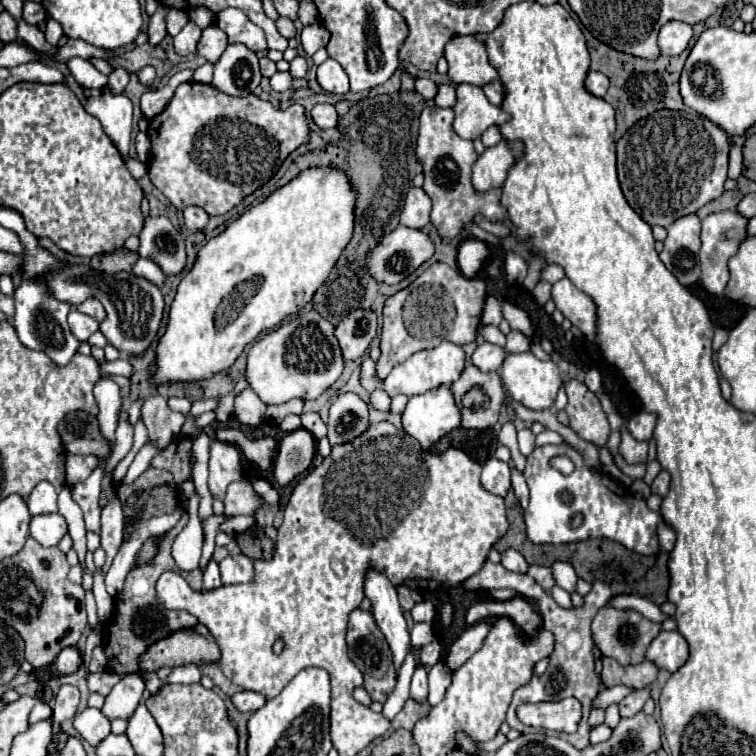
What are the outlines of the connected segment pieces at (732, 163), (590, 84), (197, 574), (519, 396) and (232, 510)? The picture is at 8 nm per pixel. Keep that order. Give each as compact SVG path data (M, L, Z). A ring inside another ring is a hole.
M733 145L729 151L729 177L737 179L743 169L743 157L741 157L741 147Z
M589 71L587 77L585 77L585 89L595 95L595 97L603 97L607 93L607 87L609 87L609 79L599 73L599 71Z
M183 515L181 521L165 533L163 541L159 543L159 551L157 555L153 557L151 563L143 565L143 567L137 567L133 571L129 571L127 579L125 579L125 589L115 597L115 607L117 607L117 615L111 617L111 621L107 621L103 625L103 649L105 649L105 655L109 659L109 669L113 673L133 673L139 669L139 657L153 645L157 643L159 639L163 637L169 637L181 629L191 629L197 625L197 619L185 611L169 611L169 609L161 609L161 605L153 605L157 603L157 597L155 597L155 583L157 583L157 577L163 573L163 571L177 571L195 591L201 589L201 579L203 579L203 569L195 569L195 571L181 571L173 557L171 557L171 545L177 537L177 533L187 525L189 517Z
M521 351L521 353L509 353L499 369L499 375L507 387L507 391L511 393L511 397L519 403L523 403L529 409L549 409L555 401L555 395L559 391L559 387L563 385L561 381L561 373L559 367L553 361L541 361L537 359L531 351Z
M235 481L227 487L223 503L225 503L225 515L247 515L257 511L259 495L245 481Z

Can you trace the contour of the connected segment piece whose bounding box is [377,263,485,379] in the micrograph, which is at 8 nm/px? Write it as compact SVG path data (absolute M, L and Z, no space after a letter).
M433 263L417 281L413 281L407 289L395 293L383 309L383 333L381 333L381 359L377 361L377 377L385 379L389 371L409 359L413 353L421 349L433 349L443 339L451 341L455 345L465 345L475 341L477 325L481 321L481 311L485 305L485 279L483 277L465 277L461 271L451 269L447 263Z

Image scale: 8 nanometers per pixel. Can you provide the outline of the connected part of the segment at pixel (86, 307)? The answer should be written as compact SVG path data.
M87 299L85 303L81 303L79 307L77 307L81 313L85 313L85 315L89 315L89 317L93 317L93 319L97 319L97 321L103 321L105 319L105 309L103 309L103 305L97 301L97 299Z

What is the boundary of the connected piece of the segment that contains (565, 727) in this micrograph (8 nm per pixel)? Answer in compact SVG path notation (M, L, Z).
M569 697L549 703L523 703L517 707L517 717L531 727L573 733L579 725L579 701Z

